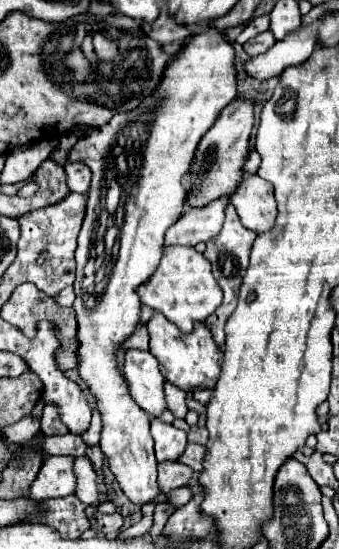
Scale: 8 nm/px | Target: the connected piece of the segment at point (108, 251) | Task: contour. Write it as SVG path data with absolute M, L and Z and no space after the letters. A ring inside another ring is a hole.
M207 28L201 34L193 34L187 40L187 46L169 62L157 90L143 100L143 104L127 114L117 114L109 124L93 128L89 136L81 138L69 152L69 160L79 160L87 164L93 172L91 190L87 194L87 210L83 228L79 234L79 246L75 250L77 278L75 278L75 302L73 310L79 324L79 348L77 348L77 374L89 386L95 396L97 410L101 414L101 450L109 462L111 472L115 474L121 490L127 498L143 506L159 496L157 486L157 460L153 452L153 440L149 434L149 416L135 404L127 388L123 372L117 368L117 350L133 334L141 318L141 302L137 288L153 276L161 256L163 256L163 236L165 230L183 216L185 206L185 188L181 184L183 176L189 172L195 148L201 136L213 126L219 112L235 100L235 50L225 40L225 36ZM115 188L119 198L115 204L107 204L109 192Z

